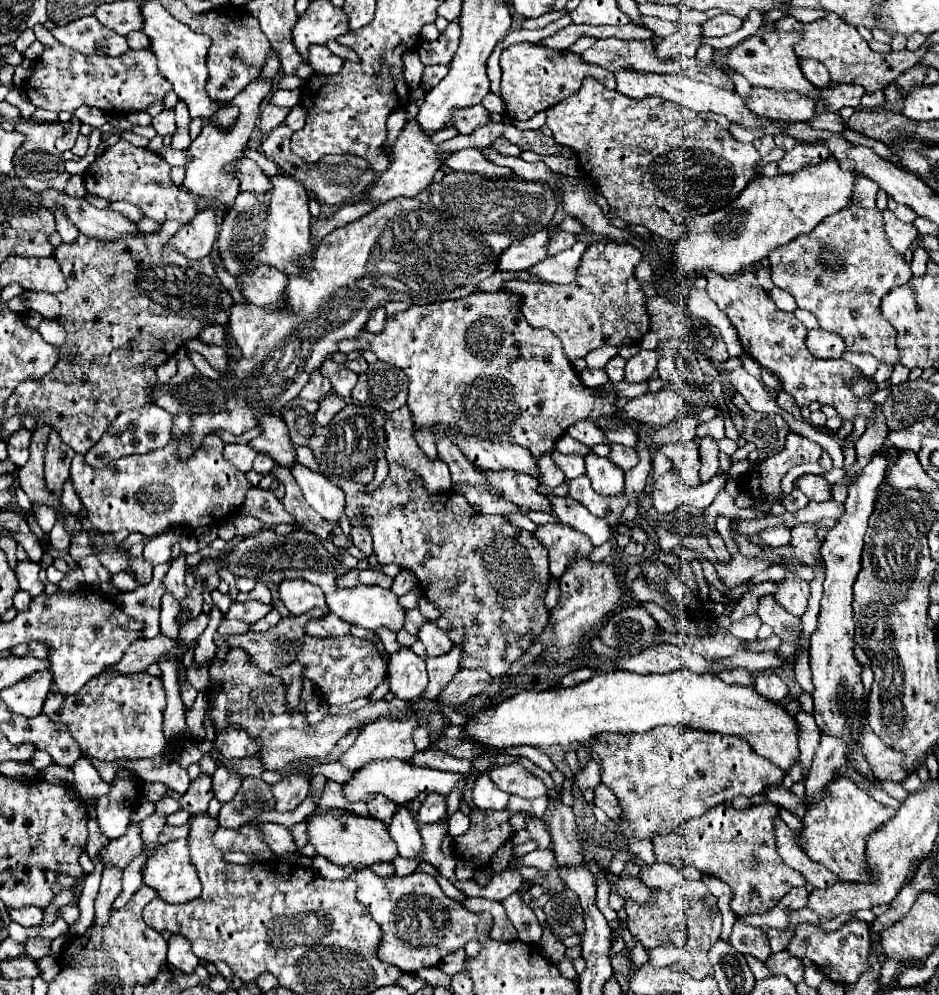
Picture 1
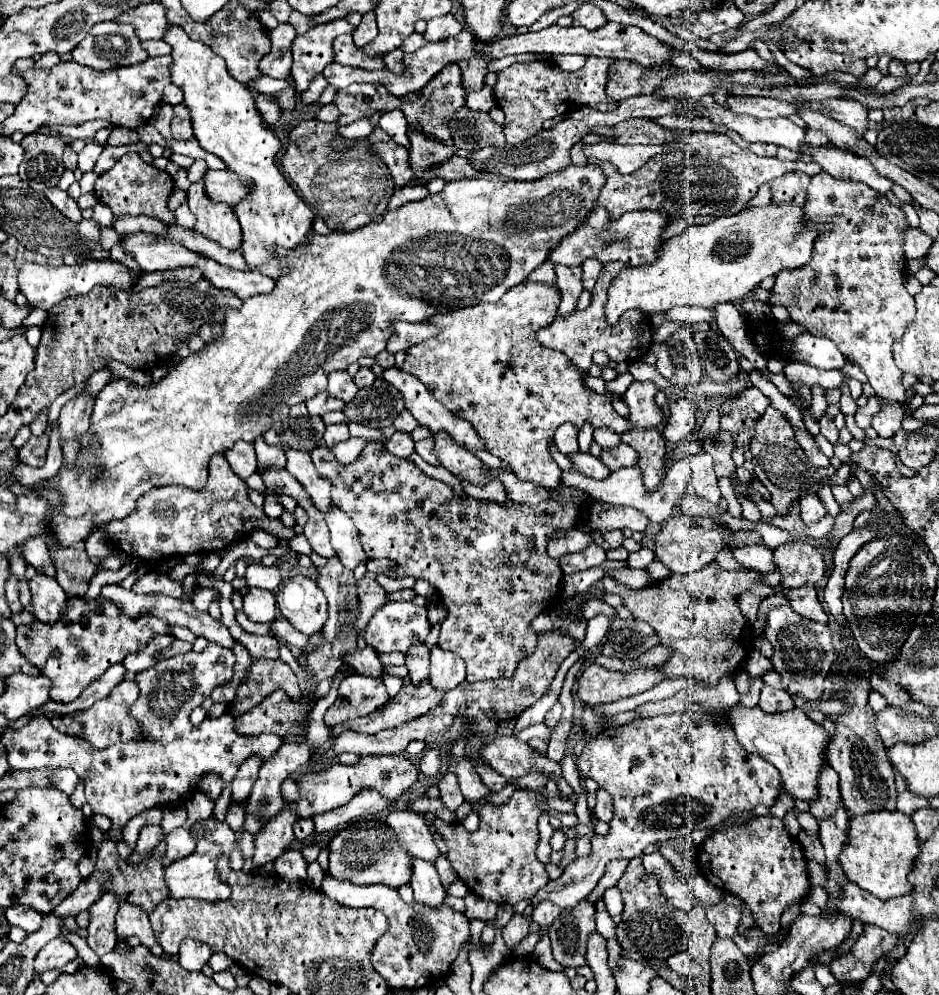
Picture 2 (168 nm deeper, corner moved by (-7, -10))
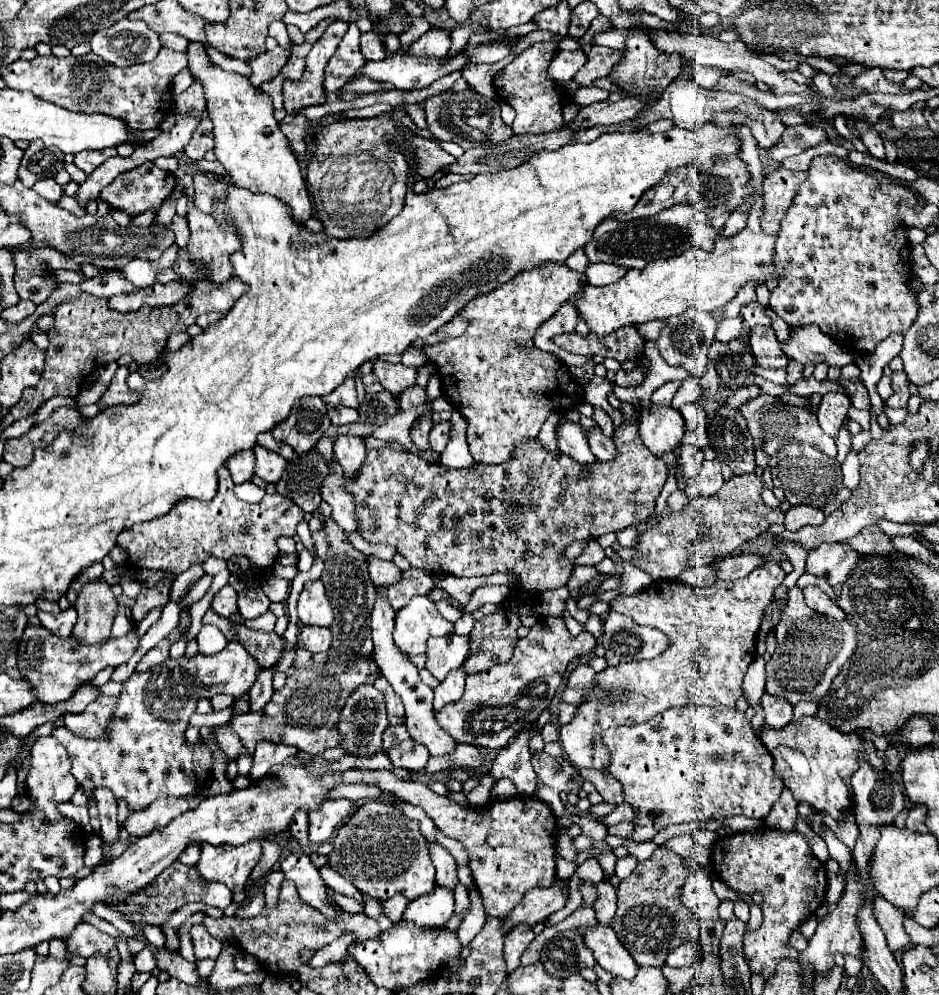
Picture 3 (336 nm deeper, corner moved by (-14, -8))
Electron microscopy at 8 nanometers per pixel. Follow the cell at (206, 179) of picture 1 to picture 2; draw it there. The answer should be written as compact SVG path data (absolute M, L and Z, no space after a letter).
M204 179L190 185L188 207L196 215L194 229L198 229L208 239L218 241L226 249L240 247L242 231L234 207L228 203L212 203L212 199L204 195Z

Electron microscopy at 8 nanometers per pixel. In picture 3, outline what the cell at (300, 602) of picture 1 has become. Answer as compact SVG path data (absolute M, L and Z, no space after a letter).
M321 581L305 583L303 591L299 593L297 613L303 625L319 625L319 627L331 627L335 623L333 609L327 597L327 591Z

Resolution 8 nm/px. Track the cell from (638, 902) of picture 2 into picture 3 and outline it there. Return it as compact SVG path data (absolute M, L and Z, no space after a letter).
M659 847L649 859L639 861L627 879L619 881L613 929L639 965L663 967L669 951L685 941L699 941L699 923L681 901L681 887L685 885L685 879L687 869L683 865L683 857Z

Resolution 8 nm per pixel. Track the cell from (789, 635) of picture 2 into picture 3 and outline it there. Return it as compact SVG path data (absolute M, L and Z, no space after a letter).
M799 587L789 589L787 607L781 615L781 621L775 627L777 649L767 663L765 691L775 697L787 699L791 705L799 701L823 699L831 689L833 677L855 651L857 631L857 625L849 619L837 621L827 615L815 613L811 607L807 607Z

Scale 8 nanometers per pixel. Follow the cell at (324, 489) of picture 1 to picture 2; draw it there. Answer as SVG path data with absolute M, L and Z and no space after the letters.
M332 505L332 511L326 511L326 523L330 529L330 541L346 569L354 569L360 561L366 561L366 553L360 545L360 537L356 535L356 527L344 511Z

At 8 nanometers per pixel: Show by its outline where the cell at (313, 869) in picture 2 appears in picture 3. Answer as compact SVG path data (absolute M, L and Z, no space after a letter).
M331 888L327 889L327 894L329 895L329 897L333 899L333 901L335 901L338 905L340 905L340 907L345 911L348 911L352 914L364 911L363 905L361 908L360 903L358 903L351 897L341 895L340 893L335 892Z

